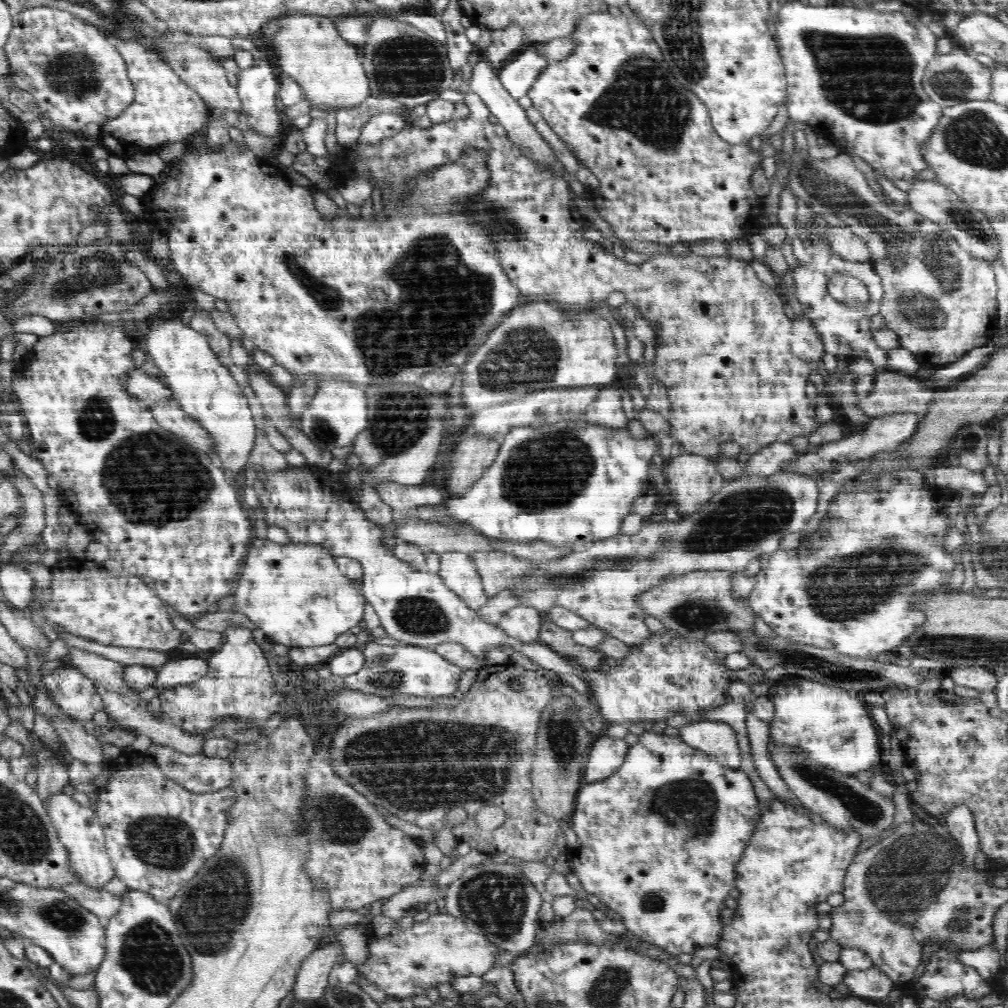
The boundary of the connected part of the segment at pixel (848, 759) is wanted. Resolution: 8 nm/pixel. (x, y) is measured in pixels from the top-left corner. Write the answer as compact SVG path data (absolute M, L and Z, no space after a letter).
M792 673L774 683L768 697L774 703L769 738L775 746L798 747L807 752L818 765L852 777L858 772L872 773L883 762L874 719L861 695L854 697L840 688Z

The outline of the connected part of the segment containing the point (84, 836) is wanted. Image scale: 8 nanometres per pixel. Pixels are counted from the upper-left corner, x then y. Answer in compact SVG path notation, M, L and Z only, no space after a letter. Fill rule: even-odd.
M64 791L48 797L43 807L57 830L60 842L68 851L70 867L80 877L80 883L94 888L103 888L111 878L114 878L115 870L106 850L102 825L95 815L95 811L91 807L82 807Z

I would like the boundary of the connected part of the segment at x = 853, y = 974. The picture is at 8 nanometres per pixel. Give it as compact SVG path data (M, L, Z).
M875 965L864 971L849 971L842 983L850 989L849 995L875 1003L877 1000L888 998L895 986L894 981Z

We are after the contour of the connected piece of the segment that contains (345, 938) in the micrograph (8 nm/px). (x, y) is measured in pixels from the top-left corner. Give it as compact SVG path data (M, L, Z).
M367 922L347 924L340 932L332 934L331 939L342 943L344 954L350 964L357 967L364 965L368 960L368 944L370 936L366 936L366 929L370 929Z

